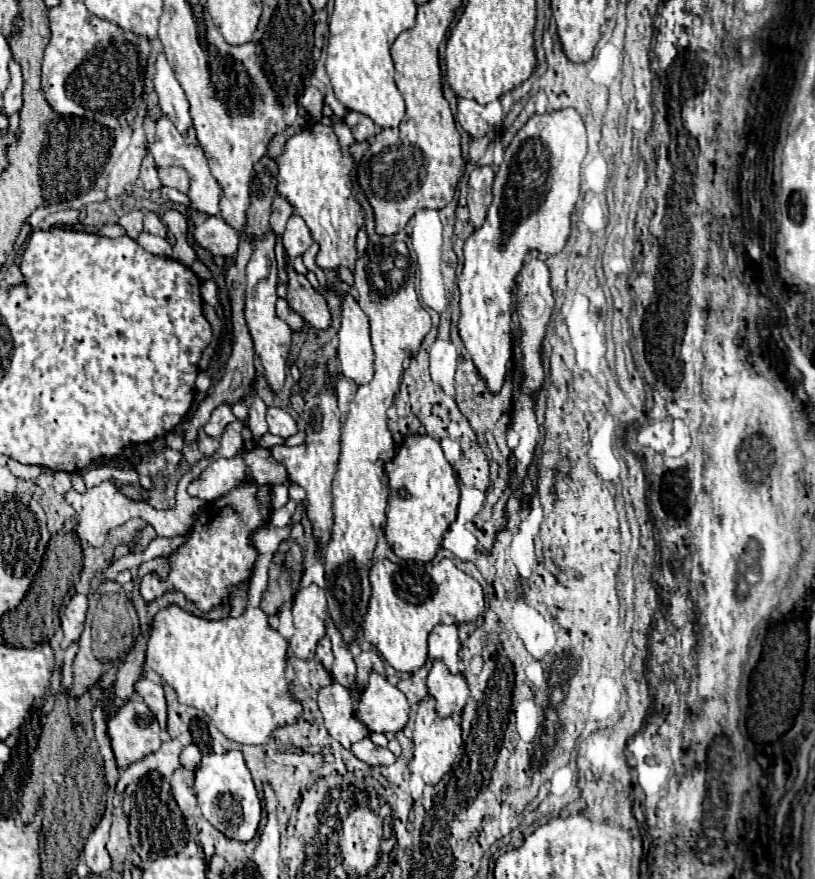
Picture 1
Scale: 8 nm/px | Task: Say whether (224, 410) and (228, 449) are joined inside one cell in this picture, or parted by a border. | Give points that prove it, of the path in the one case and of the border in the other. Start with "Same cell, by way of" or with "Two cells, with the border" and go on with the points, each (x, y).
Two cells, with the border (220, 438), (225, 432), (225, 429), (230, 424), (233, 424), (235, 421), (238, 421)

